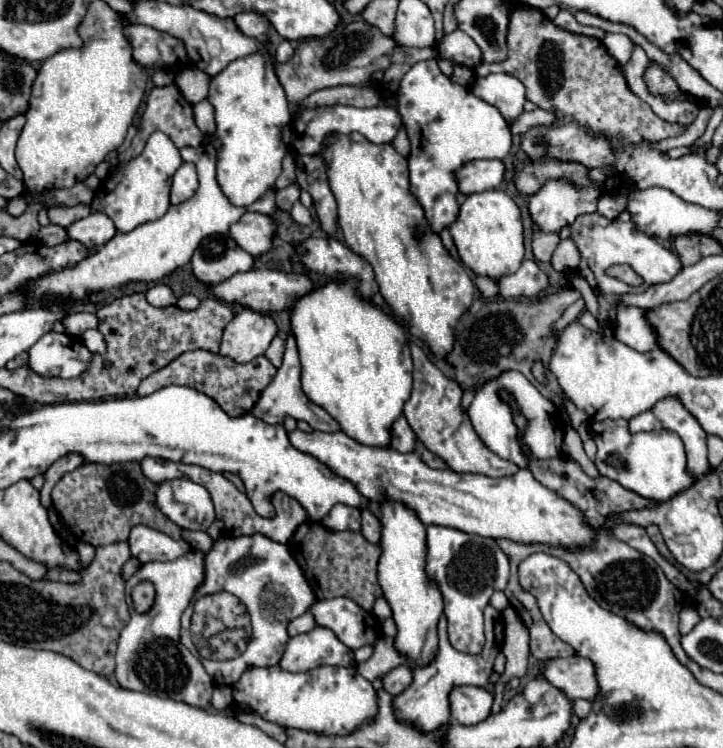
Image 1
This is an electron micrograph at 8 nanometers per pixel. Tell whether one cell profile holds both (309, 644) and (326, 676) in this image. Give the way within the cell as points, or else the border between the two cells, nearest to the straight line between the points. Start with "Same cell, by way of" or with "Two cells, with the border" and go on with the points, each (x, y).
Two cells, with the border (278, 665), (284, 671), (292, 673), (305, 673), (324, 665), (355, 666)

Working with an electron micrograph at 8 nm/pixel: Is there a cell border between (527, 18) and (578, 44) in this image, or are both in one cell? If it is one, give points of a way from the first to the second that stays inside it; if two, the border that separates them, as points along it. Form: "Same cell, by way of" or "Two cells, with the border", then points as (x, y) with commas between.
Same cell, by way of (551, 32)

